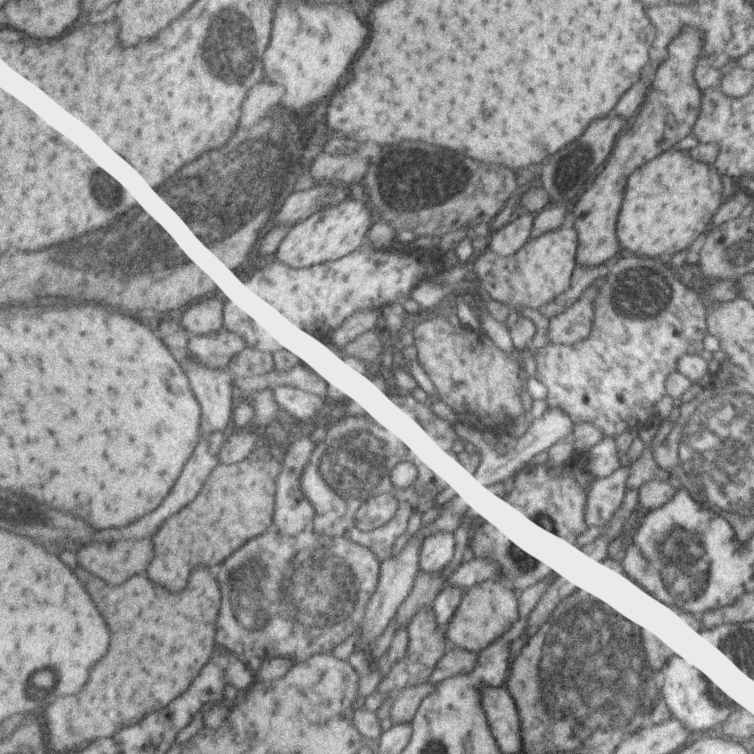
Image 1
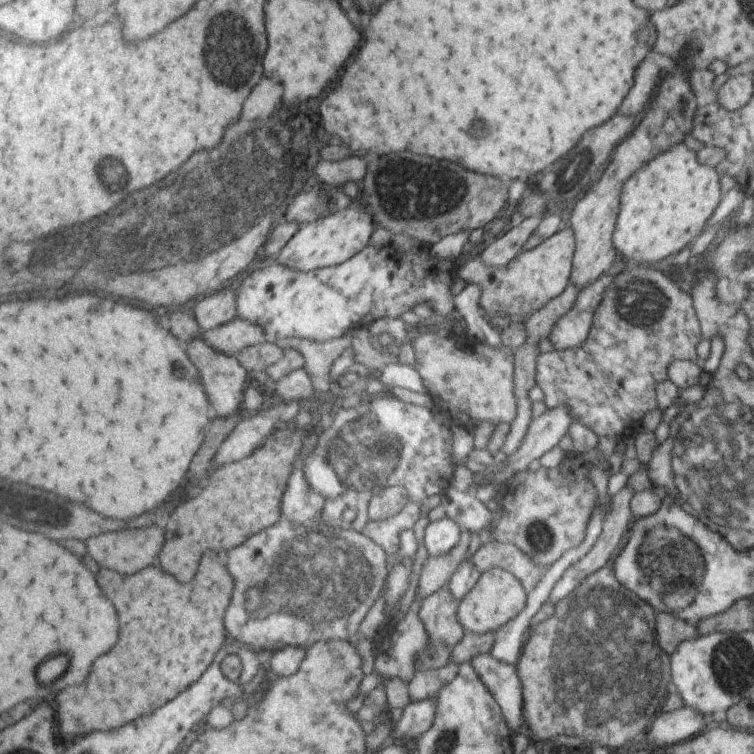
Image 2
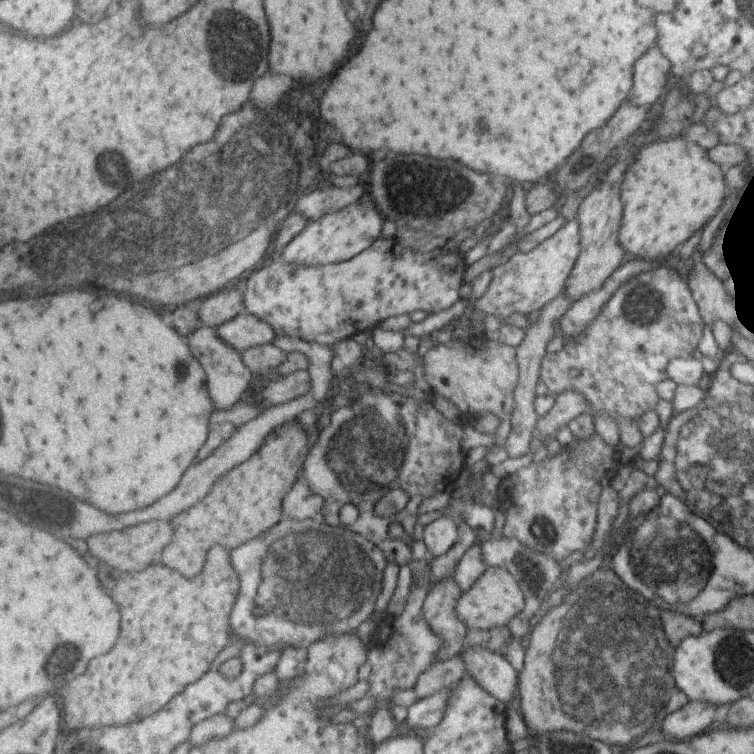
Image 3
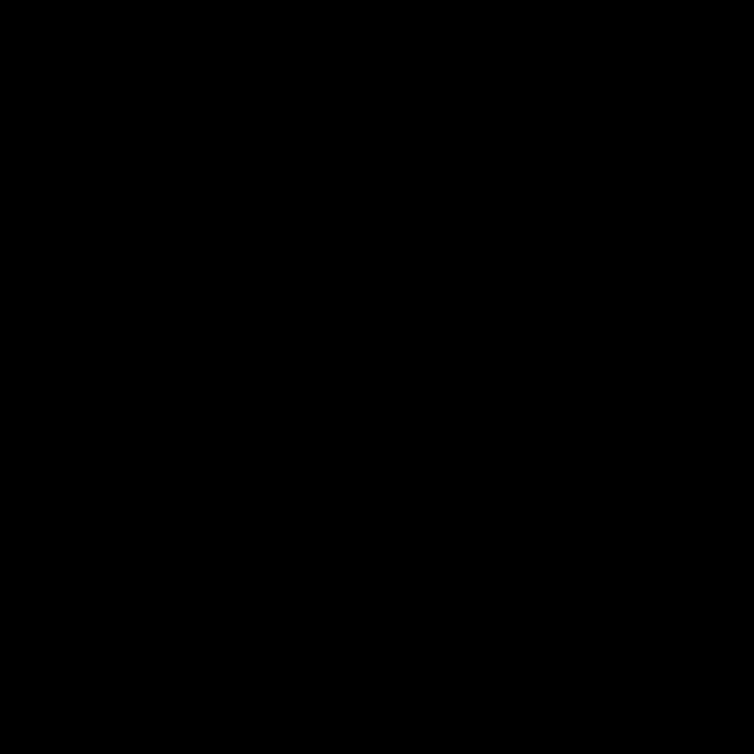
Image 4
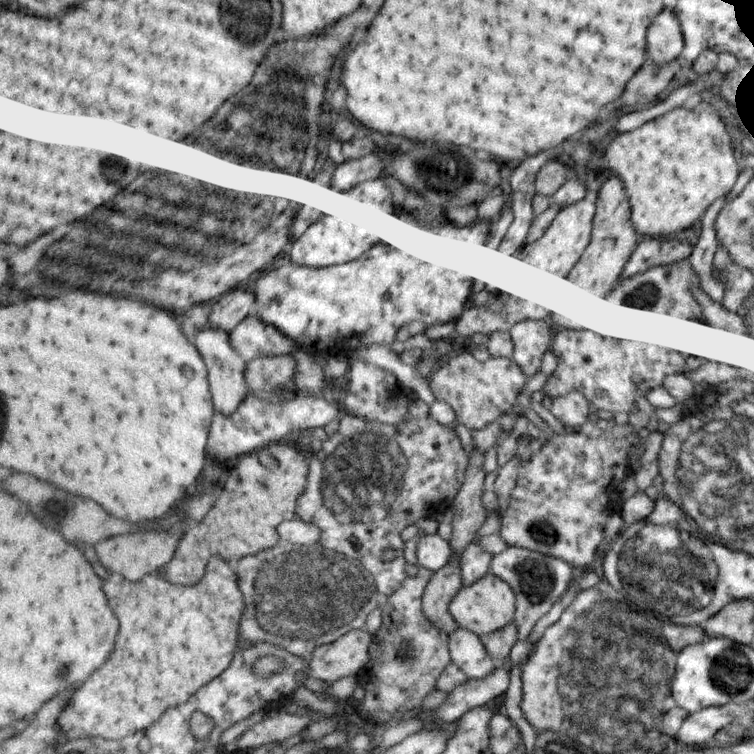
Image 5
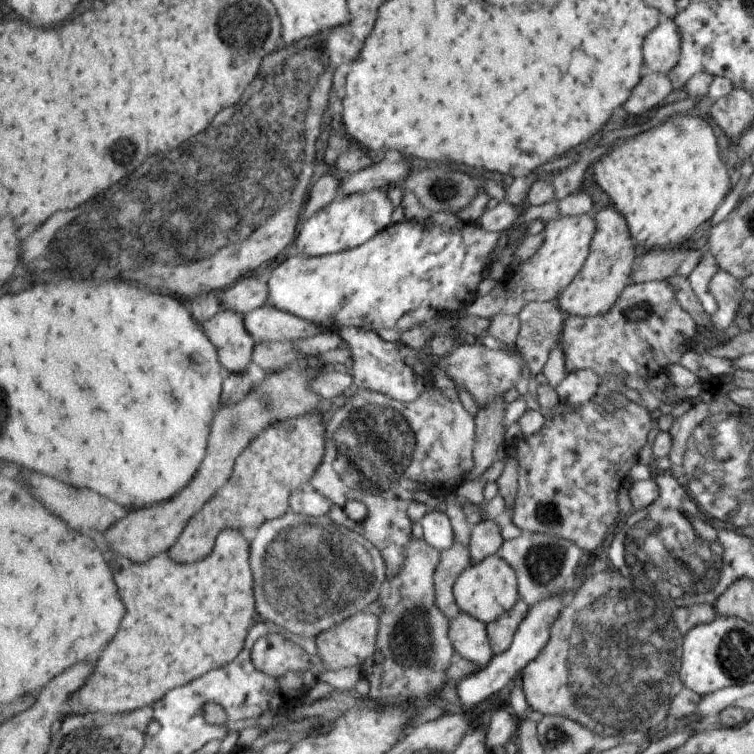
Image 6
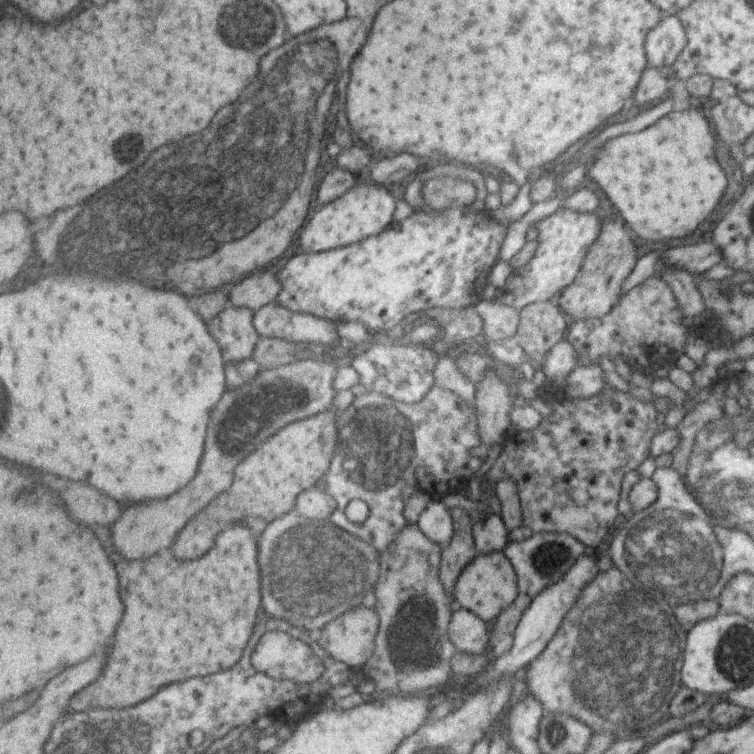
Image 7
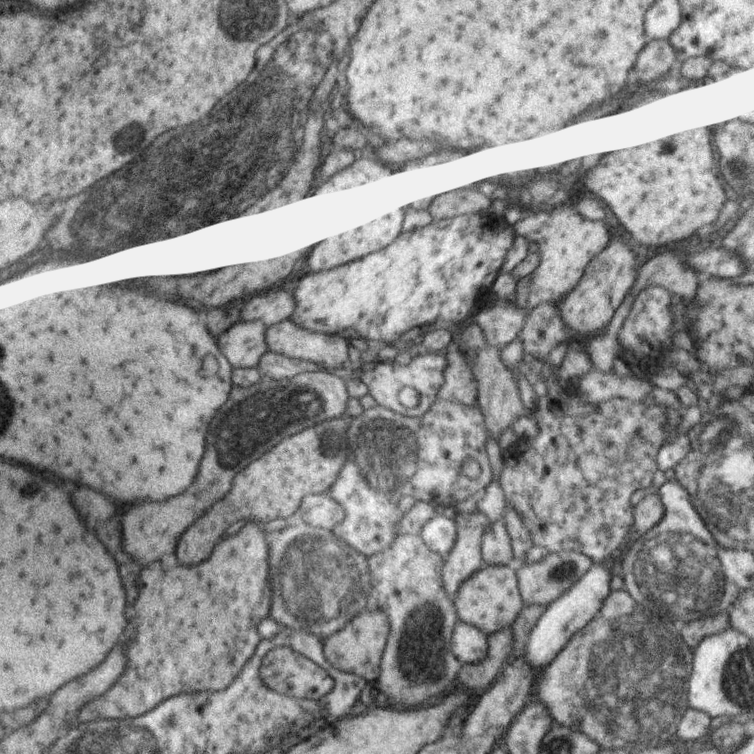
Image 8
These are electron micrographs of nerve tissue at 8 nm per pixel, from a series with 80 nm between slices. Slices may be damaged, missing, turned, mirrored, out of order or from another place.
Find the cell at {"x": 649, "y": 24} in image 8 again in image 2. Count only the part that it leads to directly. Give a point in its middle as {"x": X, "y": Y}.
{"x": 647, "y": 78}

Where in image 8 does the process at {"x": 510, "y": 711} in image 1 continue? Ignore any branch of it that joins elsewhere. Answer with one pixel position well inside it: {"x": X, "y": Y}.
{"x": 470, "y": 644}

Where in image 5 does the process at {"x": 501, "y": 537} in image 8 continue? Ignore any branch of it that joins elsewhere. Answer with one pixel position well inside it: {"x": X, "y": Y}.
{"x": 476, "y": 561}

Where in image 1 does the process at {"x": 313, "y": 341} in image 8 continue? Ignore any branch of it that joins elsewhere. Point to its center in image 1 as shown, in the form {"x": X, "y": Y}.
{"x": 216, "y": 351}

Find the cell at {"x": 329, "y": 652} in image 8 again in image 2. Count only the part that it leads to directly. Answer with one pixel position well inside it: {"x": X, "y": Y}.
{"x": 303, "y": 724}

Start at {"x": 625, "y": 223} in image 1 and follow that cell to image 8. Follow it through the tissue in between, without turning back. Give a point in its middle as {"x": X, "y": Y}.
{"x": 663, "y": 191}

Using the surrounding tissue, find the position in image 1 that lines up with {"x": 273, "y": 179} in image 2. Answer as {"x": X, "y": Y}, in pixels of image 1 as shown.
{"x": 278, "y": 173}

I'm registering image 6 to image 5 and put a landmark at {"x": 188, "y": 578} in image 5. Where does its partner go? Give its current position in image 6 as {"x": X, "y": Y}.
{"x": 194, "y": 559}

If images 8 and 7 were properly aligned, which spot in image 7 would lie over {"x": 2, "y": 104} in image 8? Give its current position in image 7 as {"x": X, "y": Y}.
{"x": 3, "y": 107}

